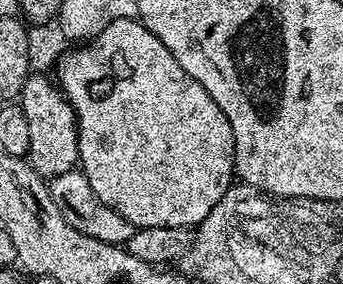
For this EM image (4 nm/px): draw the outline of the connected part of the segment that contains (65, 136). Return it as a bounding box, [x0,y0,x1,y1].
[17,74,79,181]

